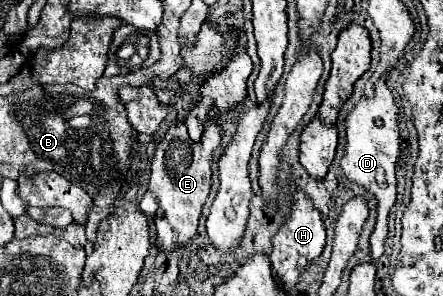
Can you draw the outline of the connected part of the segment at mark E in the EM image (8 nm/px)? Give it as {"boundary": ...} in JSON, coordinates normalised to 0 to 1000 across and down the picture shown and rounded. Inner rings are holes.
{"boundary":[[[488,365],[470,378],[470,419],[460,419],[460,453],[451,480],[433,480],[420,446],[415,405],[402,405],[393,426],[379,432],[370,473],[352,493],[352,520],[343,534],[343,588],[334,642],[321,662],[316,709],[330,730],[348,730],[357,811],[366,818],[370,845],[420,824],[442,791],[451,709],[470,662],[470,588],[479,588],[474,527],[479,507],[497,486],[497,439],[483,412],[483,378]]]}

